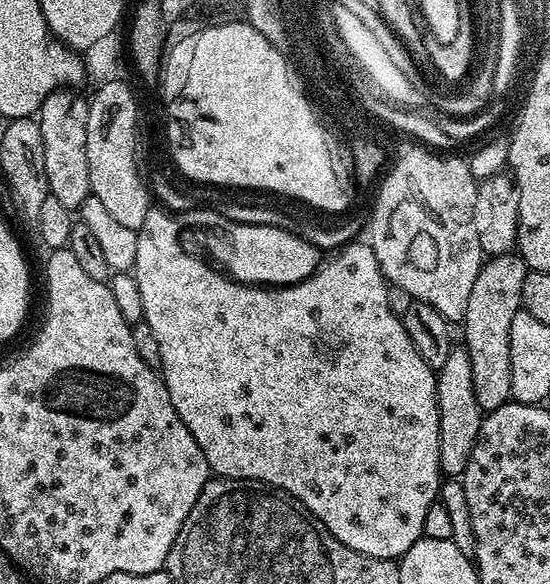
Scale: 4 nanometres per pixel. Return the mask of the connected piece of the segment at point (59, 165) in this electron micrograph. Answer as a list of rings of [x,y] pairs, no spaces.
[[[74,88],[54,90],[39,108],[36,115],[40,124],[40,136],[44,136],[44,172],[48,176],[48,188],[50,194],[64,204],[72,212],[77,211],[84,204],[84,200],[91,194],[90,181],[88,180],[88,108],[89,101],[78,95]]]

